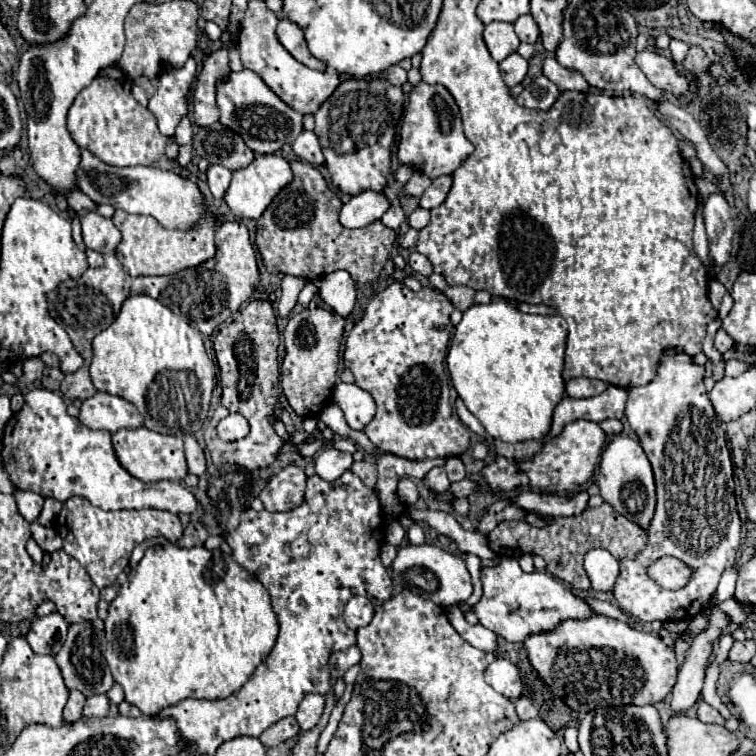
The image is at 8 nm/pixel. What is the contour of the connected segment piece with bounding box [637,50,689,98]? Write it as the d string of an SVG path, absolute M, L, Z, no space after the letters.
M643 50L637 54L637 66L643 70L649 82L659 90L673 94L677 98L689 92L689 78L677 70L671 58L659 56L651 50Z

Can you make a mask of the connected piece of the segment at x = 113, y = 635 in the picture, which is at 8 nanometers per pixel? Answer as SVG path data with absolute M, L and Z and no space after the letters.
M175 544L145 550L139 566L129 574L117 598L109 604L105 618L107 642L115 652L105 652L105 660L117 684L125 690L125 700L143 714L155 716L163 708L185 698L217 700L235 694L267 658L279 632L271 600L263 584L243 570L233 556L203 546L179 548Z

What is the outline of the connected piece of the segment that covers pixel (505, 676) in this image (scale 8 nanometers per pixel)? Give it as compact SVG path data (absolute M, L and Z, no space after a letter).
M495 658L495 662L491 662L485 670L485 682L497 690L499 694L515 700L523 694L523 682L519 676L517 666L513 666L511 662L507 662L505 658Z

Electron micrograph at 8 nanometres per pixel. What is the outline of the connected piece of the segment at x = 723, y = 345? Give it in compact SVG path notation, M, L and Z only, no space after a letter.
M717 330L717 334L715 334L715 348L717 348L719 352L727 352L733 344L735 344L735 342L731 340L731 336L729 336L725 330Z

